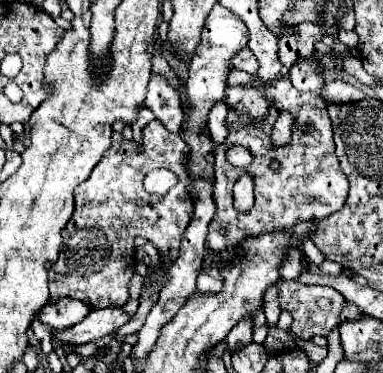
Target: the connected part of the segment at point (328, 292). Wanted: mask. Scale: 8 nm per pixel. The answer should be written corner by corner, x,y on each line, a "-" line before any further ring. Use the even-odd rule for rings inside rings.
279,281
277,283
281,289
279,301
281,307
287,309
293,315
293,325
291,333
301,337
301,339
311,339
313,335
329,335
331,329
339,323
339,311
345,305
345,299
339,291
331,287
321,287
321,285
303,285
299,281

